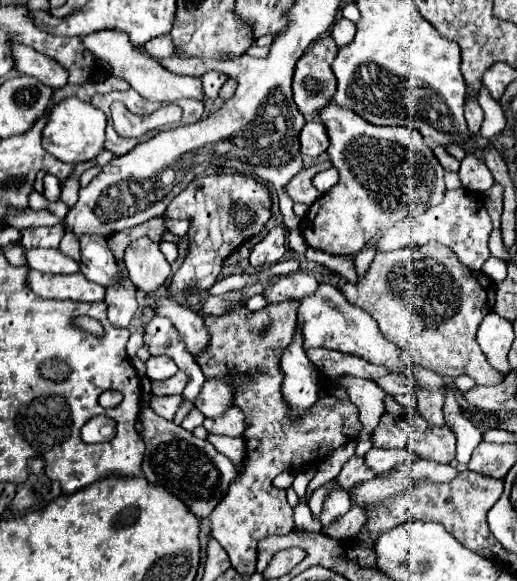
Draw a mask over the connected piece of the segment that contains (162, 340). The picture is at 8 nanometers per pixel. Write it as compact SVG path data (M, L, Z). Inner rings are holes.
M154 317L144 331L144 343L148 347L148 351L152 356L167 355L176 361L176 365L180 369L184 369L190 375L190 381L182 393L184 401L194 401L196 395L202 389L202 383L206 381L204 373L200 371L200 367L192 361L192 357L188 355L184 341L180 337L180 333L176 333L176 327L172 325L172 321L168 321L166 317Z

